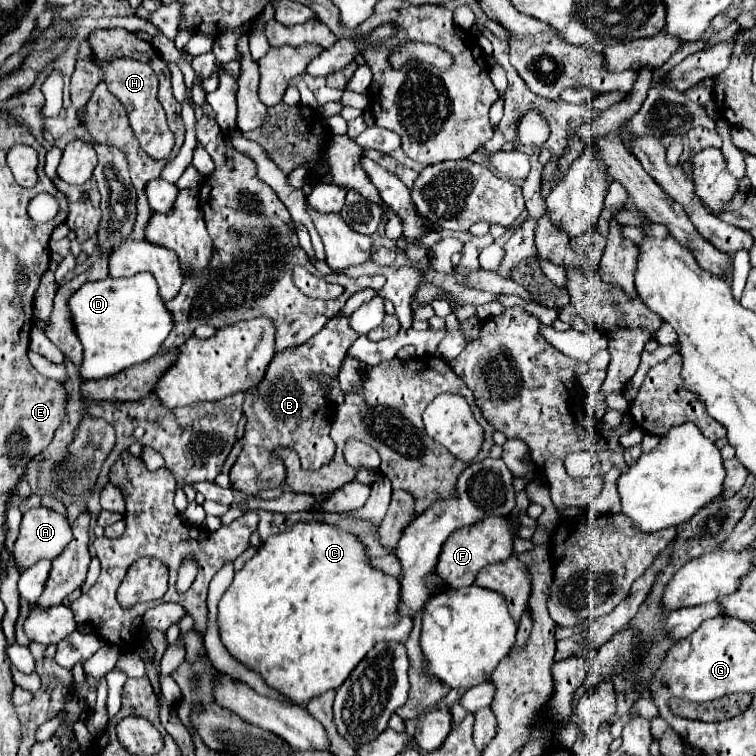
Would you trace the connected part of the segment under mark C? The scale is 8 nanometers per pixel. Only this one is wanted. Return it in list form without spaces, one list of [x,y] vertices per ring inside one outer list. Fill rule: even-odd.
[[[298,521],[292,527],[288,527],[286,531],[278,533],[278,535],[272,535],[268,541],[264,541],[262,547],[258,549],[258,553],[252,559],[248,559],[240,571],[234,573],[234,579],[232,579],[230,587],[224,591],[224,595],[218,603],[218,629],[220,629],[220,639],[222,639],[224,647],[230,651],[230,655],[236,661],[240,661],[248,669],[260,673],[270,687],[278,689],[280,693],[290,697],[294,703],[306,705],[310,697],[322,695],[328,689],[338,689],[346,681],[350,671],[372,649],[374,643],[378,643],[378,641],[406,643],[406,639],[410,637],[410,631],[412,631],[412,617],[402,615],[398,611],[398,607],[400,607],[400,579],[392,577],[392,575],[386,575],[384,571],[376,569],[368,559],[366,545],[356,535],[346,533],[338,525],[330,525],[330,523],[324,523],[324,521],[306,521],[306,523]]]

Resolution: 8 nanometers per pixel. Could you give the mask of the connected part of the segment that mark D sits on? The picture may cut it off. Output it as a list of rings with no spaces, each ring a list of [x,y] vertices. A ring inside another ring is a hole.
[[[136,273],[128,279],[106,277],[84,283],[68,301],[76,333],[84,345],[82,377],[102,379],[154,357],[172,331],[174,319],[166,303],[160,301],[158,285],[152,273]]]

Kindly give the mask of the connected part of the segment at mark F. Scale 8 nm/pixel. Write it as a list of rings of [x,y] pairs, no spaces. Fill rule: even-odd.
[[[486,517],[484,521],[478,521],[476,525],[468,525],[464,529],[458,529],[448,537],[448,541],[442,545],[442,553],[438,557],[436,573],[442,577],[442,581],[454,589],[468,587],[474,583],[476,573],[490,563],[504,561],[512,555],[512,531],[518,525],[518,519],[512,517]]]

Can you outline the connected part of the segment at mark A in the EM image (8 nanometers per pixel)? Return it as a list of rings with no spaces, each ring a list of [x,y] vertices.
[[[46,507],[28,509],[22,515],[20,535],[14,543],[14,559],[18,567],[26,569],[40,559],[54,559],[60,555],[60,549],[64,549],[70,539],[72,529],[64,515]]]

